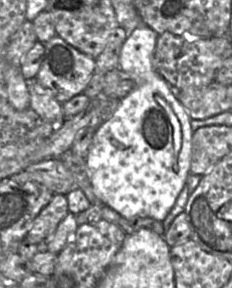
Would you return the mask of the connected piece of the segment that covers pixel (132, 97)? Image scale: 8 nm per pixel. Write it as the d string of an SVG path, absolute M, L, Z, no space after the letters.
M142 25L125 39L118 68L132 77L135 87L121 99L111 118L95 130L85 163L93 193L103 204L123 218L148 217L162 222L190 174L193 131L191 118L177 99L176 91L153 68L152 57L158 36L150 27Z

